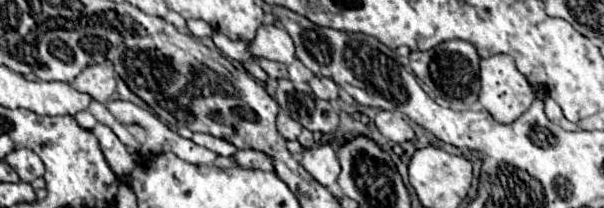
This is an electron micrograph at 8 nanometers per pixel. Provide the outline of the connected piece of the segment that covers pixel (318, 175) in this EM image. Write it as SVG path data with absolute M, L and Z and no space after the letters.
M320 144L306 148L300 156L300 164L326 188L336 184L336 178L340 174L340 162L332 146Z

